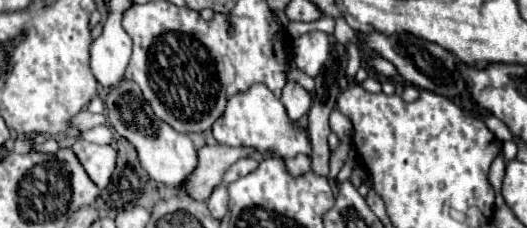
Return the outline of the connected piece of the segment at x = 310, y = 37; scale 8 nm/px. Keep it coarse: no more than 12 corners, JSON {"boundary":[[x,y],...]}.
{"boundary":[[307,32],[293,44],[295,64],[317,76],[329,54],[325,32]]}

